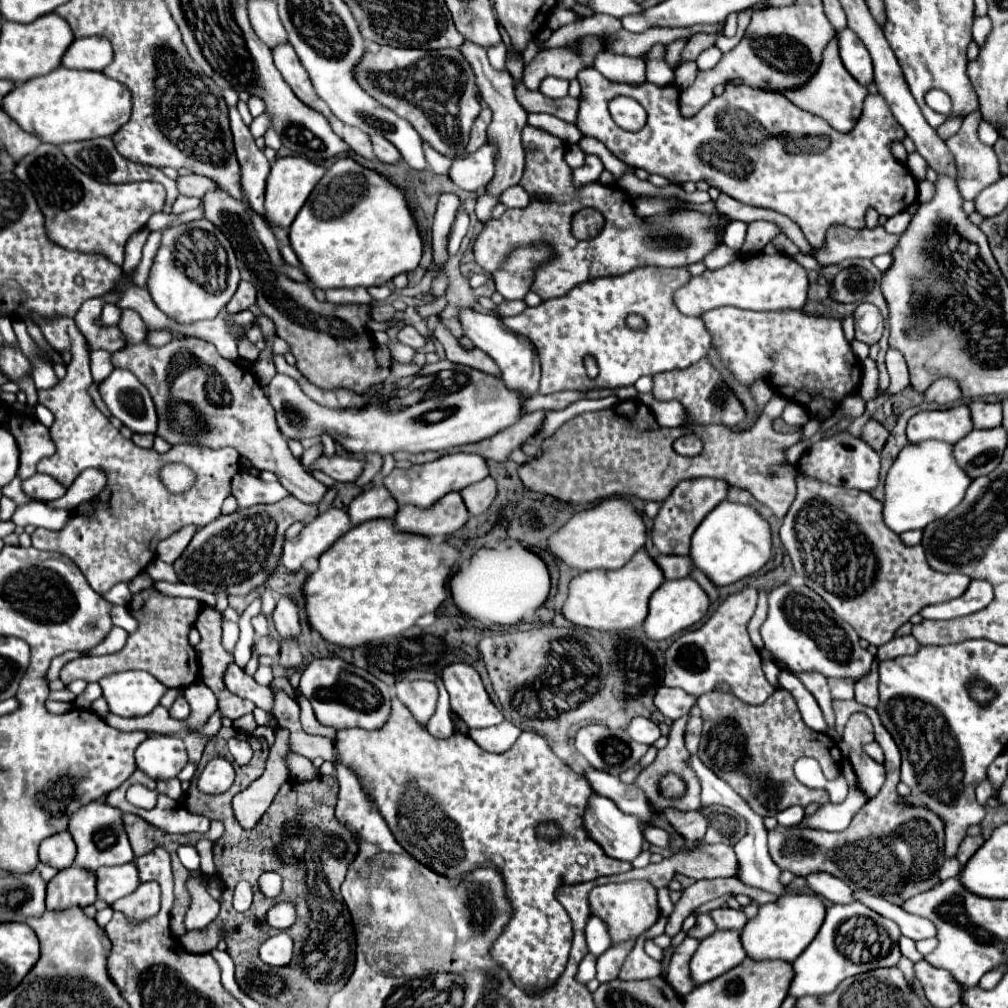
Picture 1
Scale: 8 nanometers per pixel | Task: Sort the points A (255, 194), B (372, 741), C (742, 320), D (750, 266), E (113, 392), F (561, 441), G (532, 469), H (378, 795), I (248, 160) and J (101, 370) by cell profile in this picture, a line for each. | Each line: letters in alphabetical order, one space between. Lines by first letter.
A I
B H
C
D
E
F G
J

